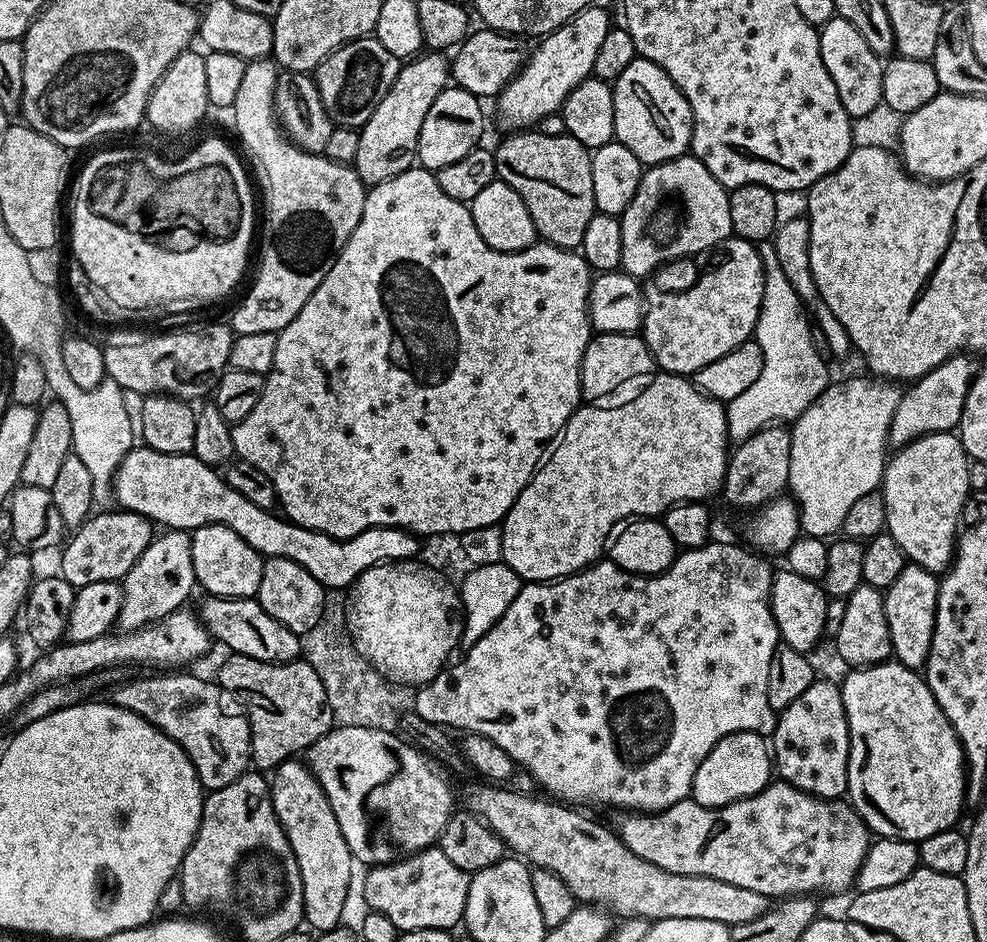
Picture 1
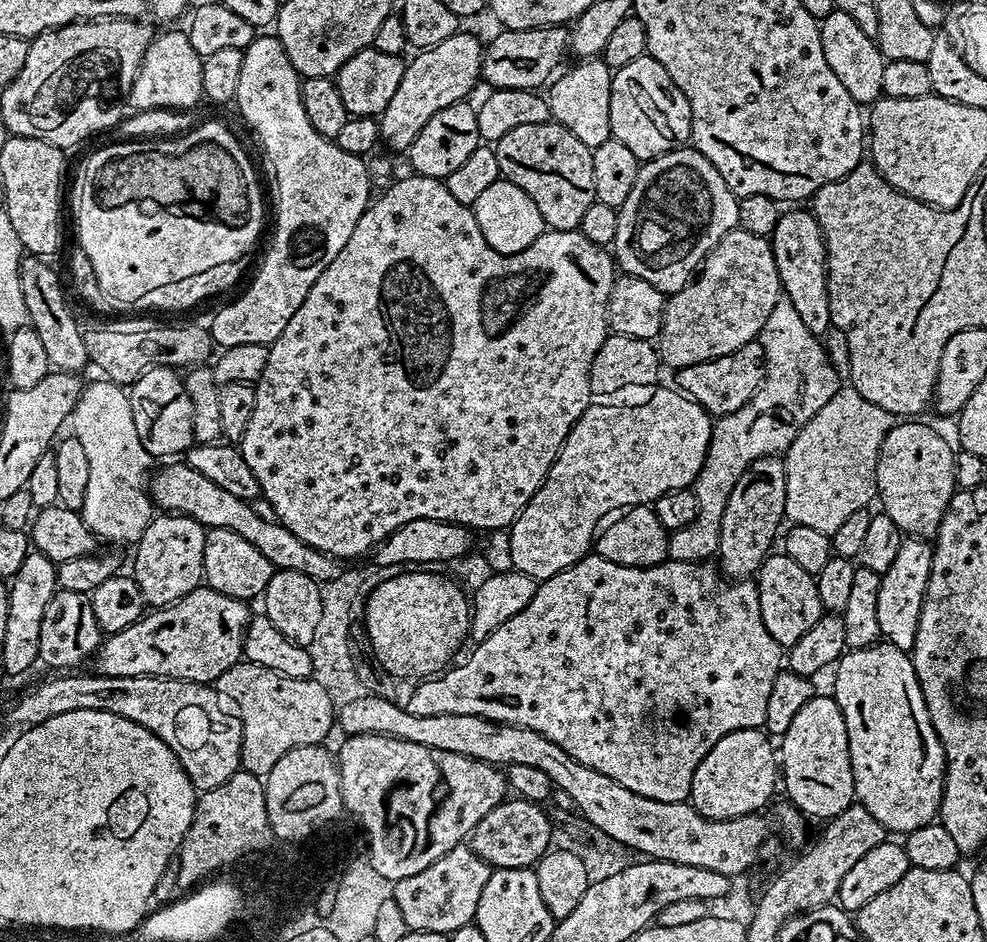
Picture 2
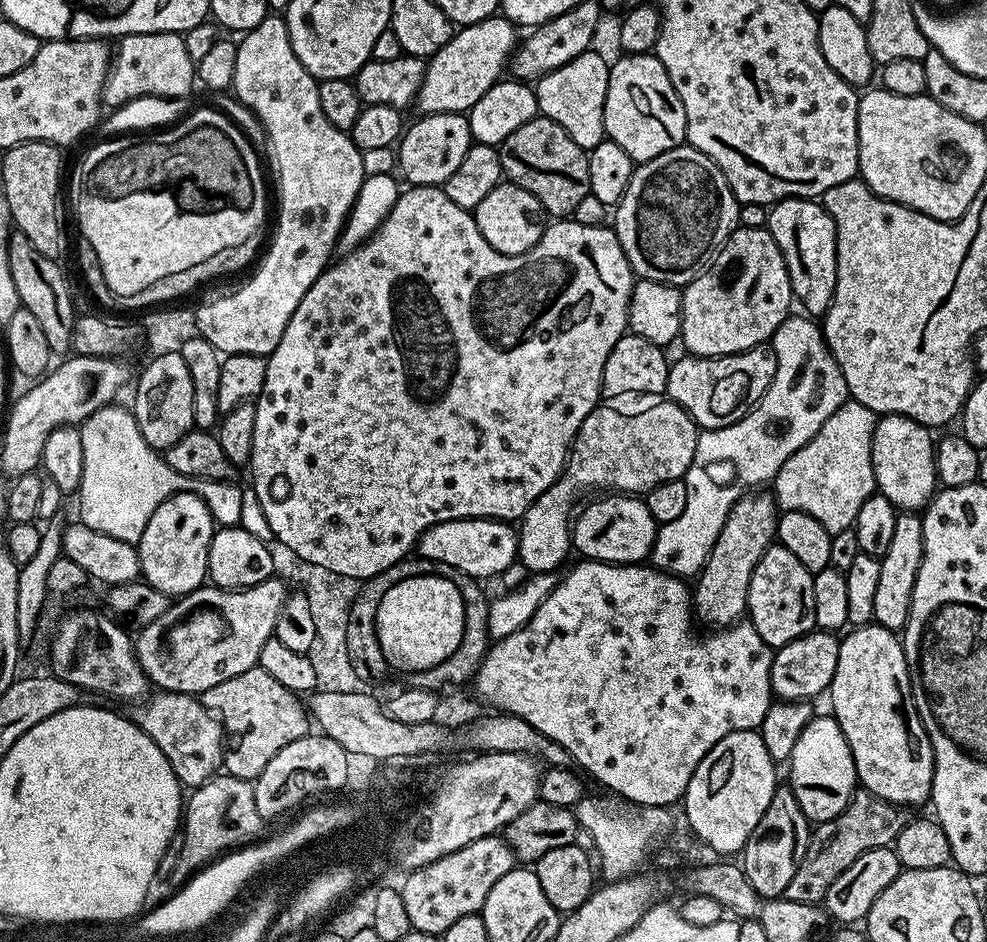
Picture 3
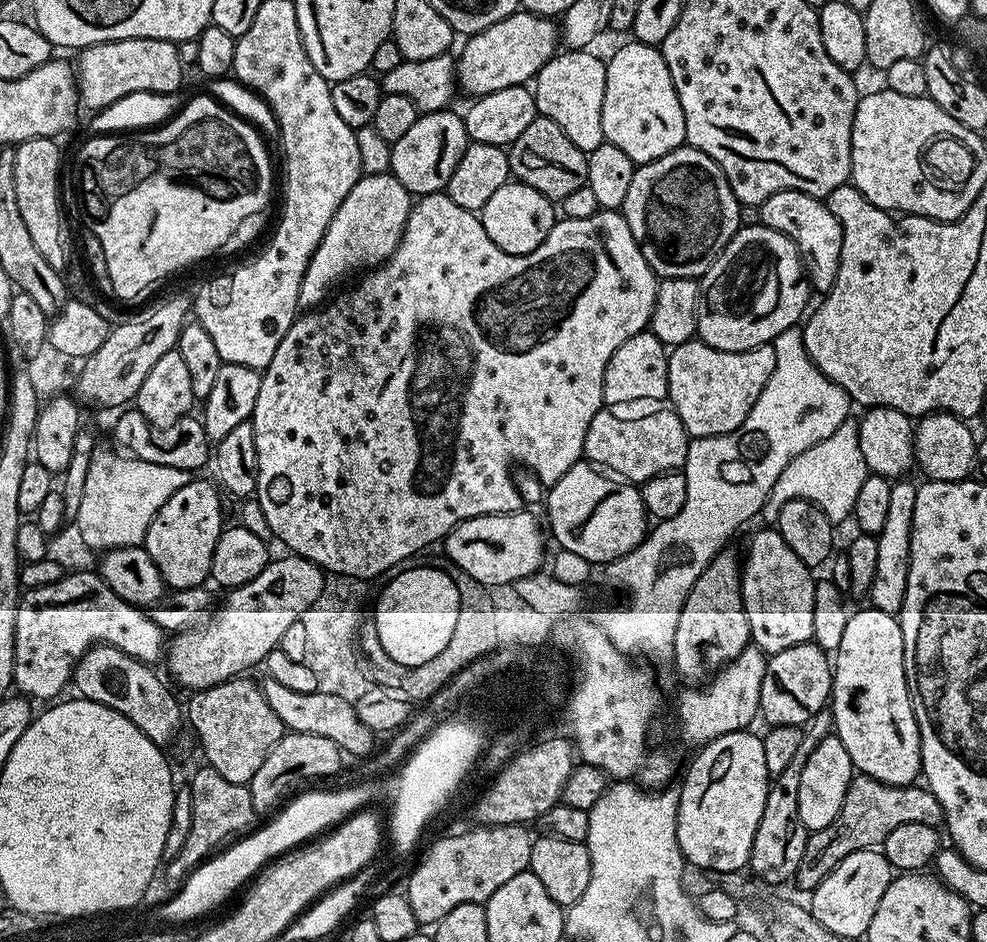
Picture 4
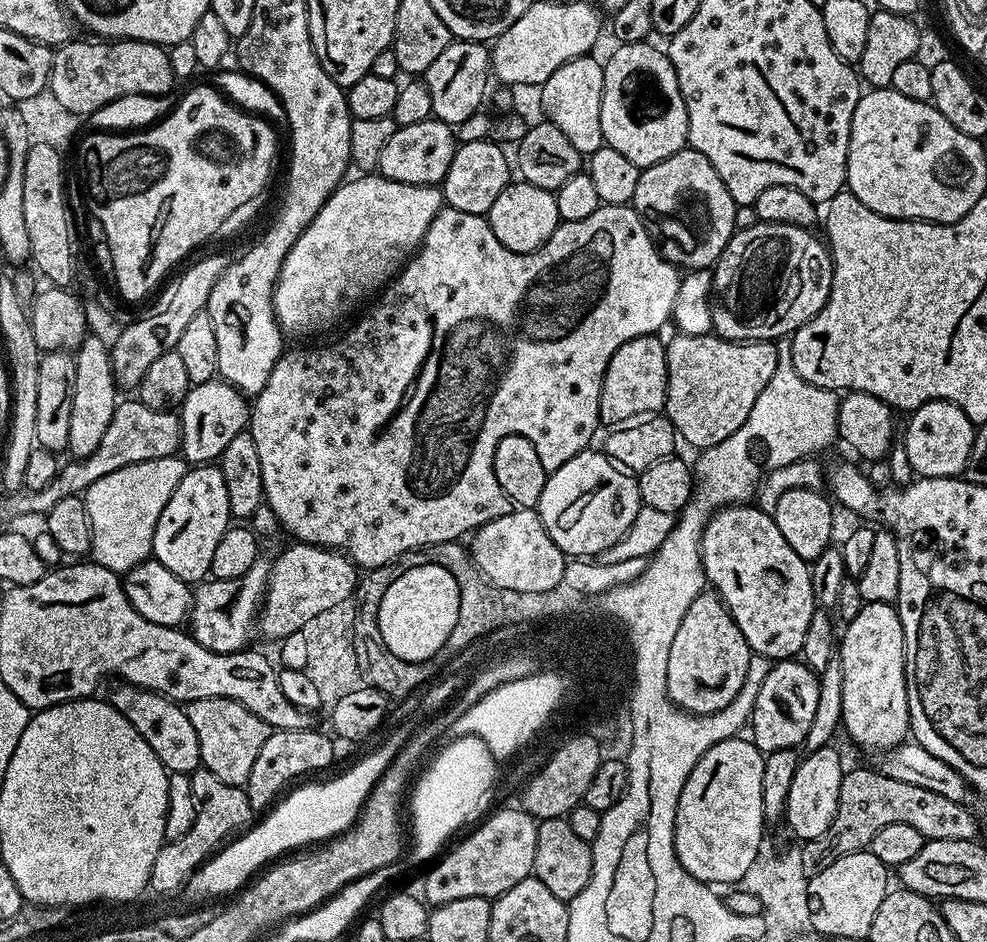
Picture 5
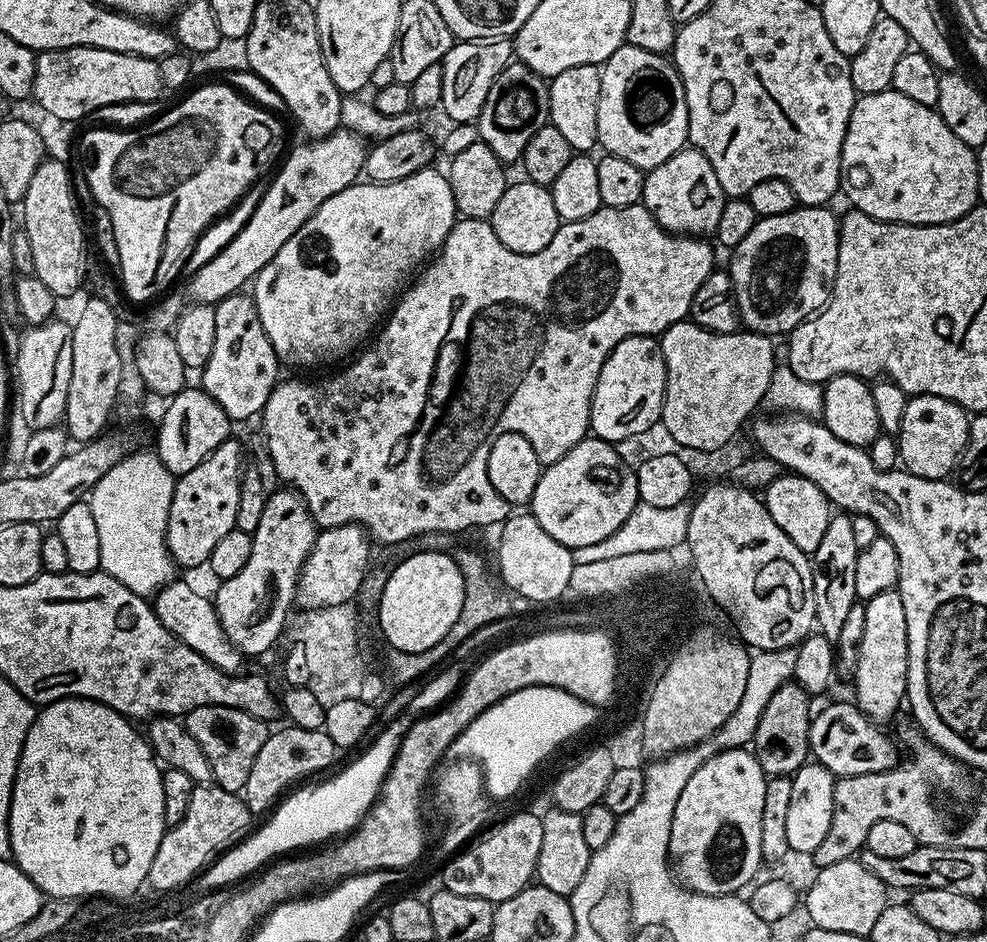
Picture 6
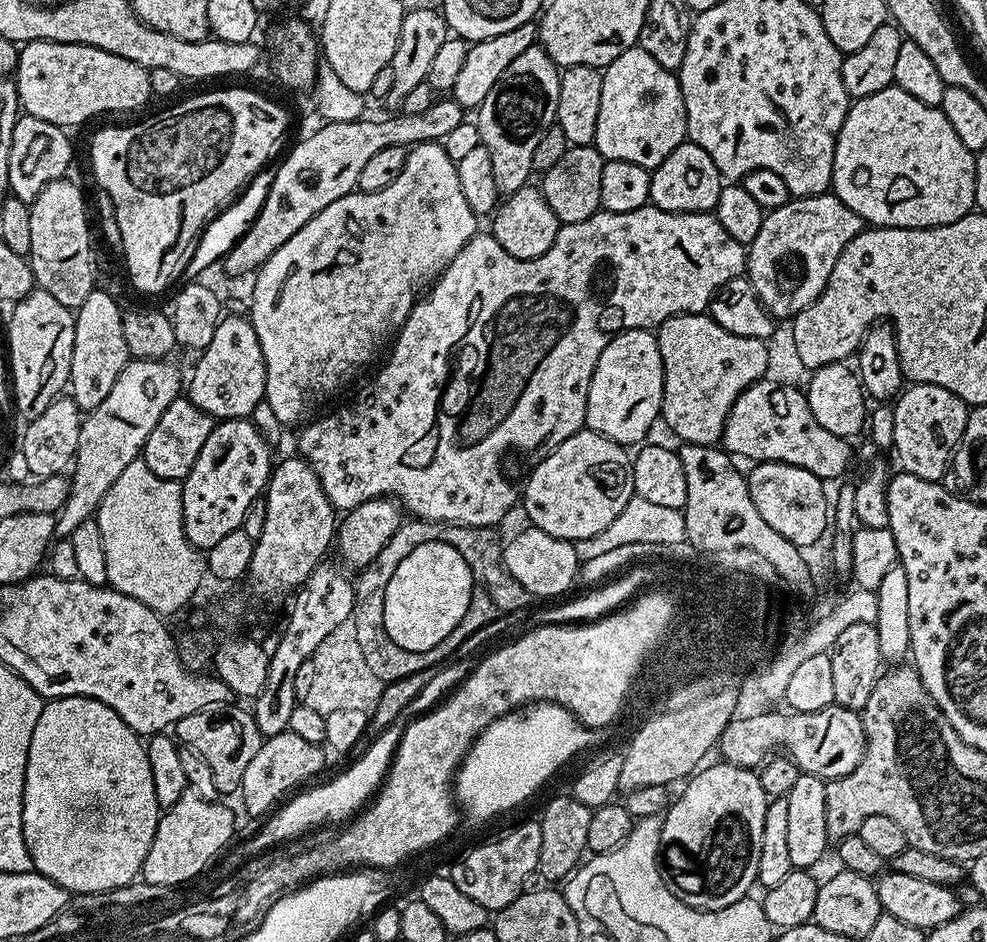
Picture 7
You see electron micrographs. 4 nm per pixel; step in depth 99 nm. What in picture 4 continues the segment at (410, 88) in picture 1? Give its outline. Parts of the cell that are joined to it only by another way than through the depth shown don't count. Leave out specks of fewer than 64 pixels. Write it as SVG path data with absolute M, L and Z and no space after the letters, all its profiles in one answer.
M517 10L502 18L502 22L486 26L486 30L476 32L463 42L464 49L458 55L460 84L470 97L477 98L506 87L527 85L536 77L547 60L558 51L558 24L547 16Z

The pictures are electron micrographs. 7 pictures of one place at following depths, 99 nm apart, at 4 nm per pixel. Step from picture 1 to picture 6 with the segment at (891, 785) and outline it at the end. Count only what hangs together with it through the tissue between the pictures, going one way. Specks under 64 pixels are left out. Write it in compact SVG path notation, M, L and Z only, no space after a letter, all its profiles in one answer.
M899 591L883 592L870 598L864 604L866 626L862 626L862 642L858 646L856 659L856 697L854 703L869 720L885 722L895 714L906 700L908 691L908 635L906 634L906 609L902 607L902 598Z

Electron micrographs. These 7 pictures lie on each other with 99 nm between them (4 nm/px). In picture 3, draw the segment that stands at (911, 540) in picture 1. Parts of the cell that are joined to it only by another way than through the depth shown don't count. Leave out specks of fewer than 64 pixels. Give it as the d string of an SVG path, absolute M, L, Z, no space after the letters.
M881 415L873 430L873 474L878 492L897 510L920 510L938 491L934 436L924 425L905 416Z

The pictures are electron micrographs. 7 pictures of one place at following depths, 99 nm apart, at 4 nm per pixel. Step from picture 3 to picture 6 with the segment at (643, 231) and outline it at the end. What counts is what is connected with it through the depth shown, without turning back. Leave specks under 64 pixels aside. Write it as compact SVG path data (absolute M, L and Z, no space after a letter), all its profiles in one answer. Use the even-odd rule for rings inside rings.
M691 146L666 158L662 166L651 169L644 177L644 199L646 209L667 232L681 236L707 237L715 233L719 219L722 217L726 197L714 166ZM708 232L708 233L707 233Z

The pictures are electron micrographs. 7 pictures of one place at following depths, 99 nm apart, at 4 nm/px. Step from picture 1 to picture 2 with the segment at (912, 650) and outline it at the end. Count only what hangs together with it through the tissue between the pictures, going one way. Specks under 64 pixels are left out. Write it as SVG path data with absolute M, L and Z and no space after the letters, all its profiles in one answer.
M904 538L890 568L880 577L878 594L878 626L881 637L898 650L911 653L918 634L918 618L926 586L930 582L933 545L924 538Z

